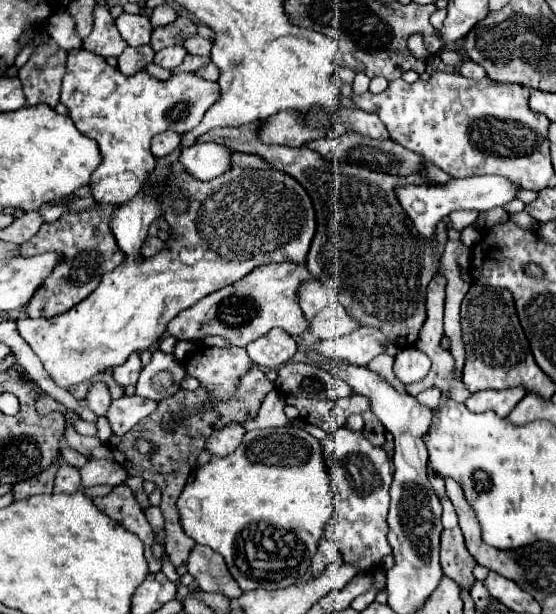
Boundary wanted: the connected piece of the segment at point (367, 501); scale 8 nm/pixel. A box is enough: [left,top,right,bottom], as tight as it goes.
[322,427,393,571]

